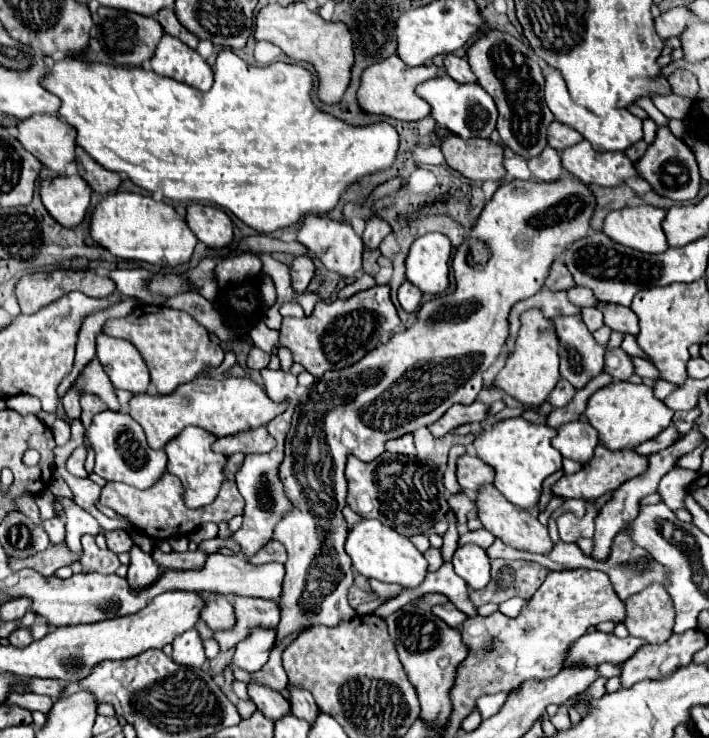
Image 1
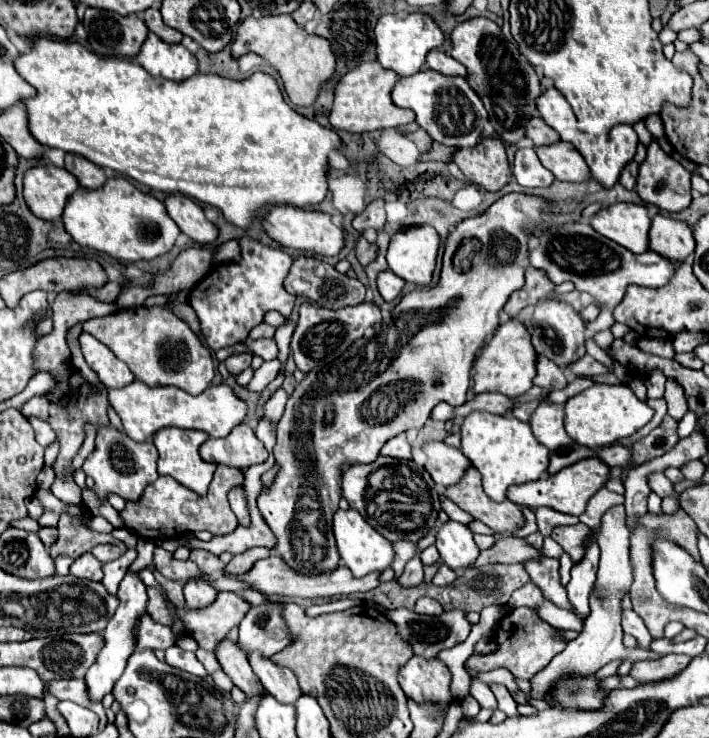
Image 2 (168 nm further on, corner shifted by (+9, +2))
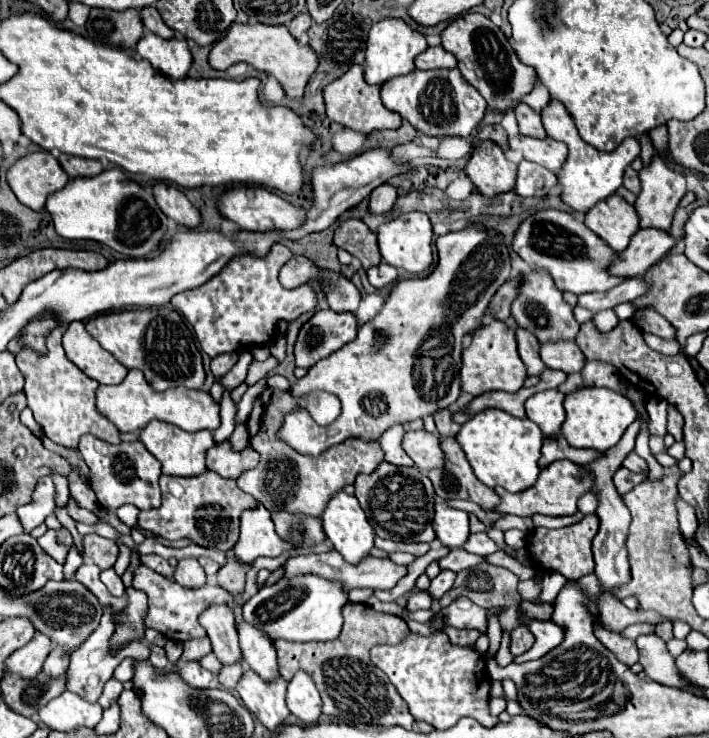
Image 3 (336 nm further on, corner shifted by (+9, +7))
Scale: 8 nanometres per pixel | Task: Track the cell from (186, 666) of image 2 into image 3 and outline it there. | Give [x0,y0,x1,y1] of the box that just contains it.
[176,659,214,689]

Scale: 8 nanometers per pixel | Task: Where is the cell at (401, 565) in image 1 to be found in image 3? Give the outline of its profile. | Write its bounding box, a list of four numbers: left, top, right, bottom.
[322,493,376,563]

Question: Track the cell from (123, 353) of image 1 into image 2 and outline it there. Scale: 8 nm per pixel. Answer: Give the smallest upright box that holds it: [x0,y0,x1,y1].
[80,334,134,388]

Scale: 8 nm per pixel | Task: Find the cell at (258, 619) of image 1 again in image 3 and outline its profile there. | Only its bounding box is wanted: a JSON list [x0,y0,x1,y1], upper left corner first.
[134,565,234,641]

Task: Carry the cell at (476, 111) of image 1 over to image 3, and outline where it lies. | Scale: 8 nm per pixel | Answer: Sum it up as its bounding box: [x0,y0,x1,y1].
[382,69,486,137]

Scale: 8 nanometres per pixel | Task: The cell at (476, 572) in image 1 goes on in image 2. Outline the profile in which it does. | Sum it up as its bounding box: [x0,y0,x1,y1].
[436,520,480,570]

